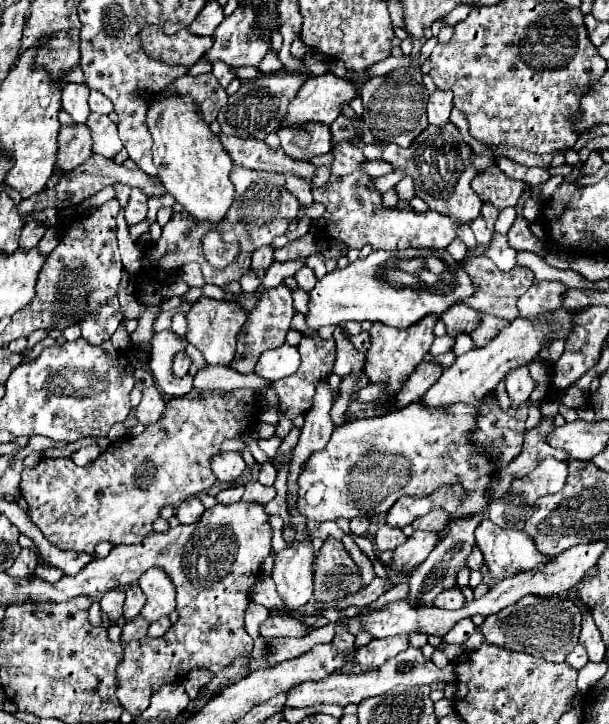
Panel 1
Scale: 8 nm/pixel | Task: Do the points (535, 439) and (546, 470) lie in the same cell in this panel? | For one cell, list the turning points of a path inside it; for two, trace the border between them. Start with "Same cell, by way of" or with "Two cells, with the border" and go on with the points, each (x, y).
Two cells, with the border (492, 499), (497, 499), (497, 497), (504, 495), (515, 479), (523, 478), (526, 474), (529, 474), (545, 457), (555, 457), (558, 461), (567, 462)

